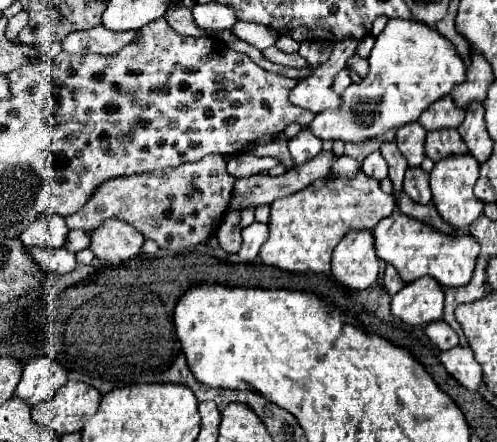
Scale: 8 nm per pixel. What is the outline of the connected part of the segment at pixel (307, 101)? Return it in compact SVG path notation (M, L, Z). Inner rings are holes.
M345 38L335 44L335 50L331 54L331 60L323 66L319 66L311 76L301 80L291 90L291 102L311 110L313 114L319 114L323 110L337 110L343 106L341 94L335 92L333 82L335 76L345 68L345 62L349 56L355 54L357 46L361 44L361 38Z

